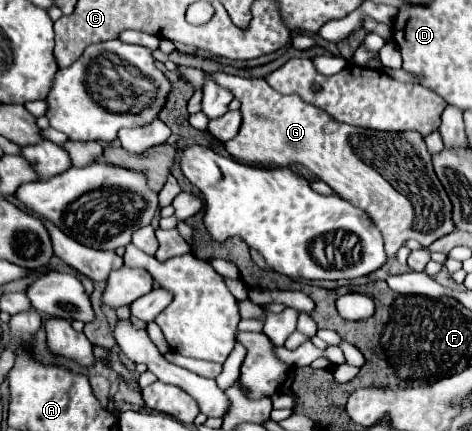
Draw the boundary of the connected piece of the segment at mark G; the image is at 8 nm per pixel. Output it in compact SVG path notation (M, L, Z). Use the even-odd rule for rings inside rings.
M179 66L177 72L185 84L193 86L193 90L201 90L205 80L211 78L241 102L243 124L239 134L225 142L225 148L233 158L253 166L305 164L341 198L371 216L383 234L389 258L393 258L409 238L427 248L437 238L455 230L449 196L433 172L431 154L419 132L381 132L337 122L325 114L325 110L305 102L297 94L279 94L261 78L241 78L225 72L207 74L187 66ZM415 216L421 224L415 224Z

